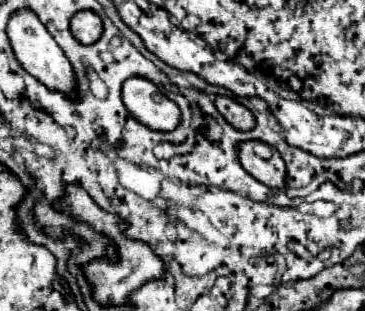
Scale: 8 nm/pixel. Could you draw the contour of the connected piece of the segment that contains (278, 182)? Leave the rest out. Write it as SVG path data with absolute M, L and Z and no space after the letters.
M256 142L240 144L238 154L240 154L240 162L244 170L270 188L284 188L286 186L286 164L282 156L278 154L278 150L272 148L270 160L264 160L254 152L256 152Z

